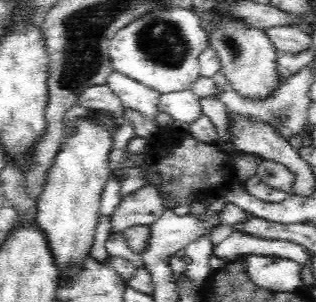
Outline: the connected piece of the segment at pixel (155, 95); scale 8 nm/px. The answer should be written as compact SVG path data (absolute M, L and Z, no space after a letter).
M115 71L106 85L118 95L123 106L139 109L149 119L157 117L157 103L161 98L157 89L152 89L121 71Z

